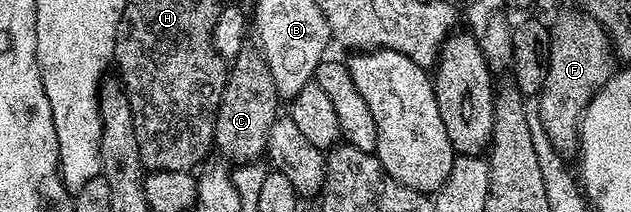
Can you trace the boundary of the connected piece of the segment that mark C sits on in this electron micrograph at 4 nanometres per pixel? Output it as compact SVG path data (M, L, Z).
M244 46L232 60L227 85L216 113L213 134L214 146L218 153L220 151L224 160L233 161L231 163L235 165L258 162L266 154L270 129L279 115L279 96L275 89L274 77L271 76L260 50L251 47Z

